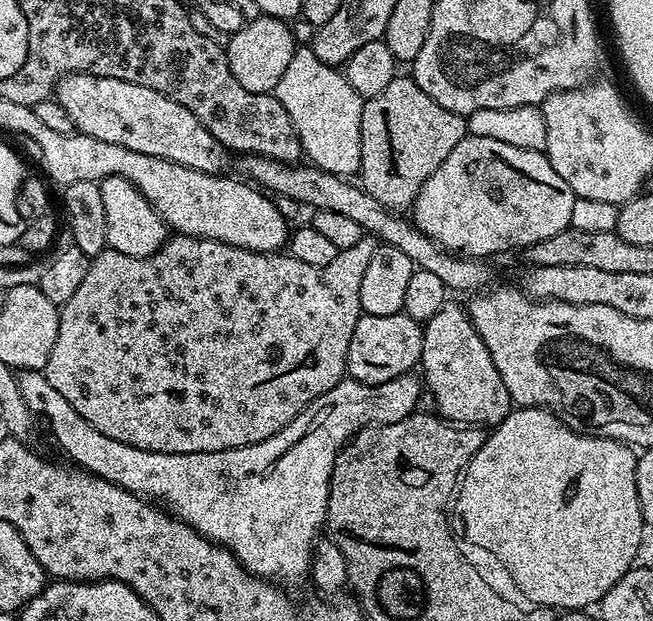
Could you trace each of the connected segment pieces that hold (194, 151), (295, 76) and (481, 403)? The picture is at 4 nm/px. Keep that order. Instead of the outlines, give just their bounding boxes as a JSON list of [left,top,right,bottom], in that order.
[[54,71,230,174],[274,47,365,178],[419,302,514,426]]

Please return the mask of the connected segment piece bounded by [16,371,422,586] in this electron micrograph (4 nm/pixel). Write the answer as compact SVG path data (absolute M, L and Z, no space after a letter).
M43 371L38 372L20 372L16 377L18 390L22 392L22 398L26 398L26 406L30 406L30 410L44 416L48 419L48 424L52 427L52 436L60 443L60 448L69 456L71 463L75 467L92 473L94 476L100 476L103 480L108 480L112 484L117 484L119 488L125 488L127 492L132 492L136 496L143 496L145 500L159 502L165 509L171 511L172 515L179 520L185 520L187 524L194 530L198 530L198 534L202 534L208 540L213 540L215 544L221 548L228 548L236 555L238 562L252 575L261 577L269 582L279 582L281 585L296 584L300 579L309 575L312 567L312 549L316 546L316 541L321 539L322 532L320 527L325 527L328 518L328 491L330 490L330 478L334 470L334 462L341 448L356 435L362 428L375 426L377 424L393 424L394 422L402 422L402 418L411 416L416 411L416 403L422 391L422 380L419 375L409 374L407 376L399 376L390 382L382 382L381 384L363 384L351 378L339 380L330 390L326 390L326 394L322 394L318 398L314 398L314 402L310 402L310 406L306 410L302 410L302 414L298 414L298 418L294 418L282 430L278 430L278 434L270 434L270 438L266 438L257 444L250 446L242 446L241 448L231 448L230 450L218 450L217 452L199 452L198 454L162 454L161 452L147 452L146 450L138 450L134 446L126 446L122 442L114 442L114 438L106 438L106 434L94 430L94 426L90 426L90 422L86 422L86 418L82 418L82 414L78 414L78 410L74 410L74 406L70 406L70 402L66 402L66 398L62 398L62 394L58 394L58 390L54 390L54 386L50 386L50 382L44 376Z

